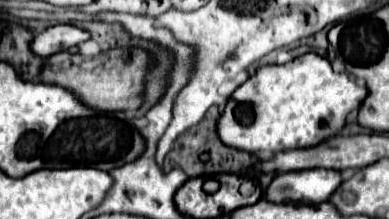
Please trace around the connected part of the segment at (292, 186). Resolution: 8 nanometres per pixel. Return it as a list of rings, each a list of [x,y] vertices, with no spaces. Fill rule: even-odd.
[[[304,169],[288,171],[274,177],[266,191],[268,201],[294,201],[294,203],[318,203],[328,201],[340,187],[342,177],[334,169]]]

